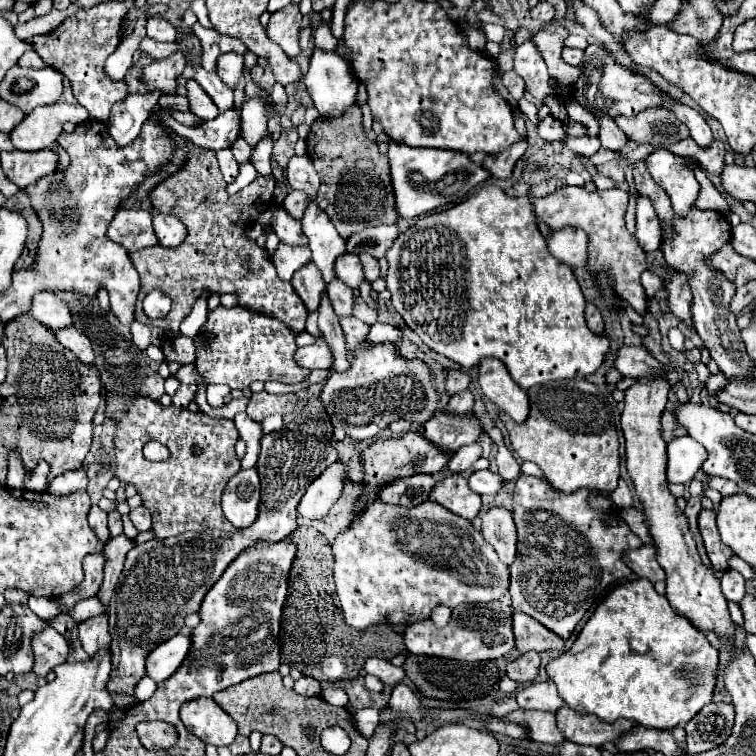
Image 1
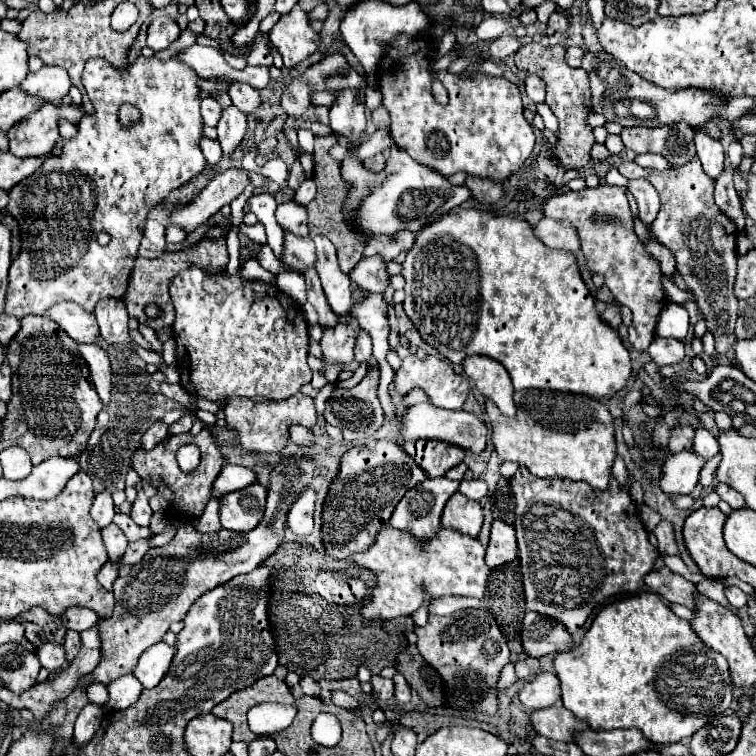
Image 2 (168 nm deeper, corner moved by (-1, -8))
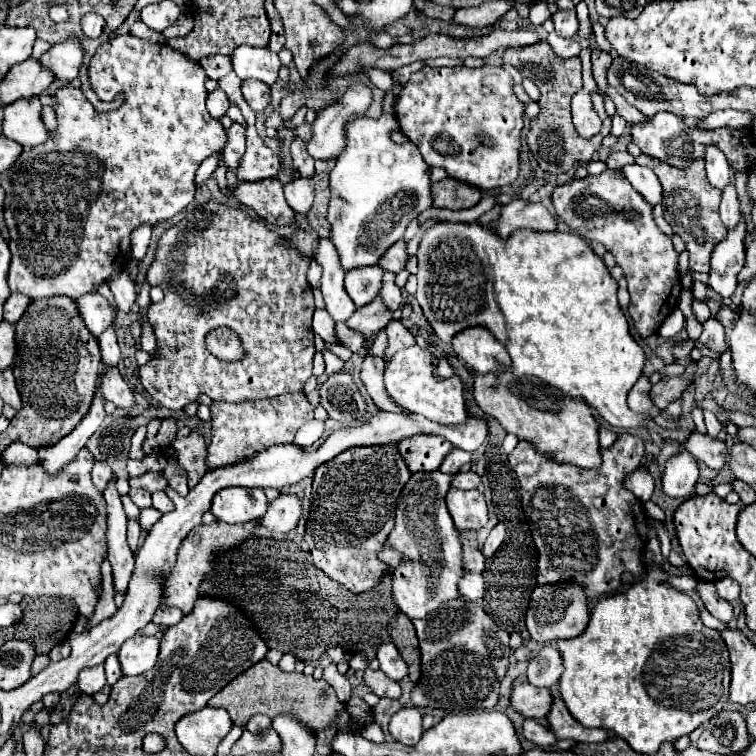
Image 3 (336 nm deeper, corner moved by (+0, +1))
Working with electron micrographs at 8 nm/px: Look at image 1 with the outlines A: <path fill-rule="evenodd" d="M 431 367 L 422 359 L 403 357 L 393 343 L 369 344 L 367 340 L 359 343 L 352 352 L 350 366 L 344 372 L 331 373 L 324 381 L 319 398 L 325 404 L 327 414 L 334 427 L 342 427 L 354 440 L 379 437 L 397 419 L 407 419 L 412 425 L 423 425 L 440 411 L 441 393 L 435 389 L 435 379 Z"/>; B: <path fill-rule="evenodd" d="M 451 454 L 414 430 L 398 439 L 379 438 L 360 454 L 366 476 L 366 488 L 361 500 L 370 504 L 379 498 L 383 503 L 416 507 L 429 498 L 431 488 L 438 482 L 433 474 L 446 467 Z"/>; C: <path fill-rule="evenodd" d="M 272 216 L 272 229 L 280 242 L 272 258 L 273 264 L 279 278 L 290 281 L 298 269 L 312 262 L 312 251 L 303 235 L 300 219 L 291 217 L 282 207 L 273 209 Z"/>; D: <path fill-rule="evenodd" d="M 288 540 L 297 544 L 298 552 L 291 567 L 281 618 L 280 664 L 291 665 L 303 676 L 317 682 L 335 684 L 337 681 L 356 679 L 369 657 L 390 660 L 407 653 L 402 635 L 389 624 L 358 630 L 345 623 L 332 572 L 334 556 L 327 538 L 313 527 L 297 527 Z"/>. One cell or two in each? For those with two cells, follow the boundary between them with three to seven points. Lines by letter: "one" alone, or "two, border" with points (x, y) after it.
A: one
B: two, border (432, 475), (417, 473), (388, 480), (379, 488), (378, 497)
C: two, border (280, 242), (294, 245), (307, 246)
D: one

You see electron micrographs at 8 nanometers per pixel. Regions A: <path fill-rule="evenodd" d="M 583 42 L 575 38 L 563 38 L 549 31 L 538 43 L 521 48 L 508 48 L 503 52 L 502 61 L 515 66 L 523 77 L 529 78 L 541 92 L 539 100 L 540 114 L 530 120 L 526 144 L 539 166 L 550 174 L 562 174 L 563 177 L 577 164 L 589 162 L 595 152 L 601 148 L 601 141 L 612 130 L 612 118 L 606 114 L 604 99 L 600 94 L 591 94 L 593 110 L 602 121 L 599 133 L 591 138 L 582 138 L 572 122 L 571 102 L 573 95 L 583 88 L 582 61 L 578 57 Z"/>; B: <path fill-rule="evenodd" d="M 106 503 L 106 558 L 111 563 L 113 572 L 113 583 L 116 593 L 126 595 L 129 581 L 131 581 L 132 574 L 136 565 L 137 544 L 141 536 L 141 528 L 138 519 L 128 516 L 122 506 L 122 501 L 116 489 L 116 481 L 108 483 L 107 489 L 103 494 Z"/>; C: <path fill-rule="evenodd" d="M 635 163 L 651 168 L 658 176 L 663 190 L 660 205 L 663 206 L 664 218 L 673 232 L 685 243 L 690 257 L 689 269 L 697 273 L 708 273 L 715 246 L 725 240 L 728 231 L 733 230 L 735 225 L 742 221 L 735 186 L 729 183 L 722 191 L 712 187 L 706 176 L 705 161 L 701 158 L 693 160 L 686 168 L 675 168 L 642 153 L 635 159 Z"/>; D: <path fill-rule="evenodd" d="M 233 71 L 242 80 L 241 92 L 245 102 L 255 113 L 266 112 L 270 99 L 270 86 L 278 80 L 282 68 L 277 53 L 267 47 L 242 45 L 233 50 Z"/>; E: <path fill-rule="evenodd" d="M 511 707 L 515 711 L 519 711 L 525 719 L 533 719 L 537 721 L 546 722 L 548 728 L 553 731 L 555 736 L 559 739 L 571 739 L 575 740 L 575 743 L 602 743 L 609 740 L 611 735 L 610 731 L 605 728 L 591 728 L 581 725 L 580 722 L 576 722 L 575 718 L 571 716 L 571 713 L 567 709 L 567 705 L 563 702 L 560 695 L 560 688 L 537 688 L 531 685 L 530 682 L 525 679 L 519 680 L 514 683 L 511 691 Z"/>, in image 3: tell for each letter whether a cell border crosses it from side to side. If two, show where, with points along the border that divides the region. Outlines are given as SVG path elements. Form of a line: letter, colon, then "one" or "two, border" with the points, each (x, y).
A: two, border (545, 37), (550, 48), (560, 57), (577, 57)
B: two, border (129, 516), (126, 523), (125, 536), (128, 546), (134, 553)
C: two, border (722, 191), (719, 201), (719, 219), (728, 230)
D: two, border (242, 80), (247, 78), (258, 79), (269, 87)
E: two, border (551, 689), (553, 700), (547, 712), (546, 721)

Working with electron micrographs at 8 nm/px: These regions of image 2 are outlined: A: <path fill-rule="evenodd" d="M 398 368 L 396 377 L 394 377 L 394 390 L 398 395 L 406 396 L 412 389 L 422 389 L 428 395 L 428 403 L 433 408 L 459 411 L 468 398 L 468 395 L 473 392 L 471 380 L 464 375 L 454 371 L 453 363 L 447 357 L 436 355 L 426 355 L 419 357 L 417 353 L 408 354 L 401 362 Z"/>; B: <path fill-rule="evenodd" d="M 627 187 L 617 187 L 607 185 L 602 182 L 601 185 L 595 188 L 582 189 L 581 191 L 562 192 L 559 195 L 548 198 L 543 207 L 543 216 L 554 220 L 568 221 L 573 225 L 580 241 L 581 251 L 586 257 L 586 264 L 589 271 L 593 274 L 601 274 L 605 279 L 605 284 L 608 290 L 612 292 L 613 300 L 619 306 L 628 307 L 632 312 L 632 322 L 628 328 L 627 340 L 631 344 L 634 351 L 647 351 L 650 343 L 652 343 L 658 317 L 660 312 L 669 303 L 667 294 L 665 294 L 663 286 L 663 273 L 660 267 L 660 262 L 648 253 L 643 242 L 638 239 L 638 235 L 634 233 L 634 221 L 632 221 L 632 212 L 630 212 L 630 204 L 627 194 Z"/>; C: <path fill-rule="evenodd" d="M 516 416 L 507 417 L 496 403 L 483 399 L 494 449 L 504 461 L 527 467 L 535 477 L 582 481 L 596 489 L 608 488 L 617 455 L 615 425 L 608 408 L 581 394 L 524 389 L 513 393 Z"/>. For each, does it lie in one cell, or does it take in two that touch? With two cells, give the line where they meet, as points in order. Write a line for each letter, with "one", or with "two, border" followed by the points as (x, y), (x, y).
A: one
B: one
C: one

